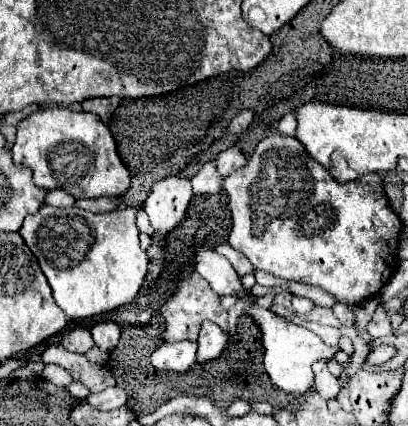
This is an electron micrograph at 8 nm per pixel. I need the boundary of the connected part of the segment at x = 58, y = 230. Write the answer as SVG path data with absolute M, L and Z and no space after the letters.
M45 204L37 214L25 218L19 234L23 236L29 250L33 250L35 258L39 260L39 266L53 290L53 298L57 306L67 314L67 318L91 318L107 310L115 310L123 304L129 304L137 296L149 264L147 254L139 246L139 238L137 238L139 230L135 226L136 214L143 208L143 205L120 206L117 212L93 214L81 210L79 206L53 208Z

